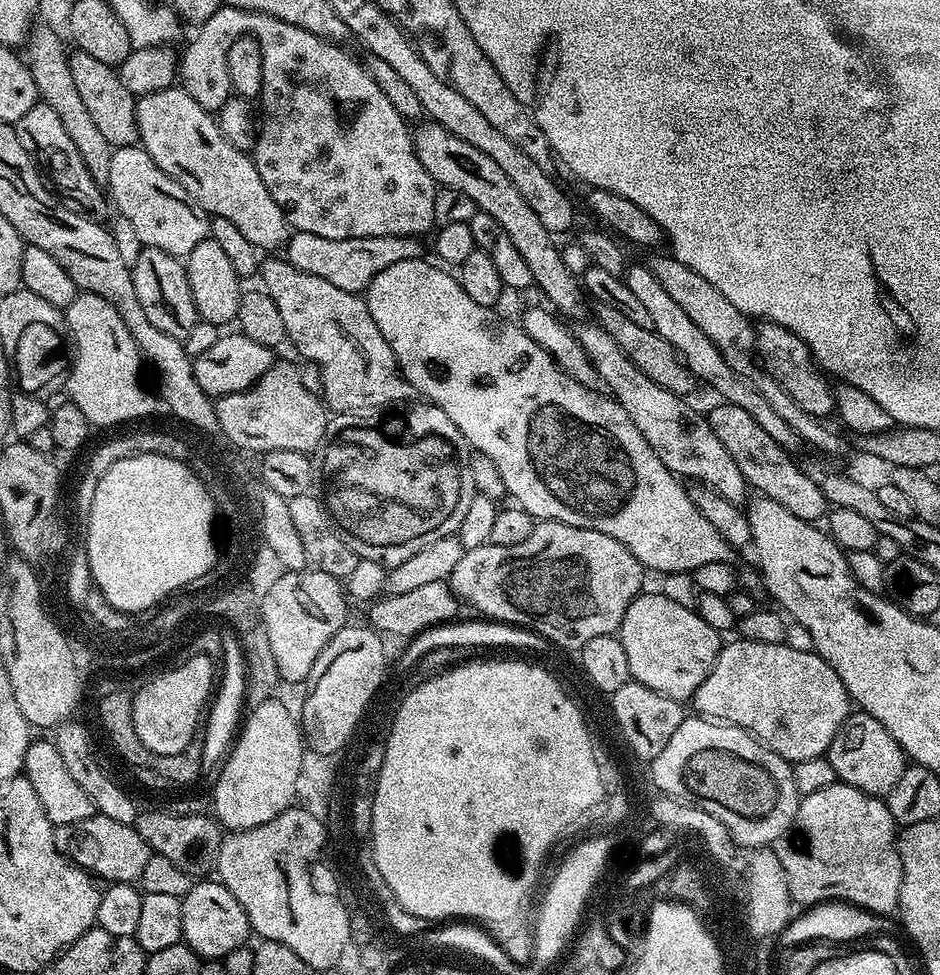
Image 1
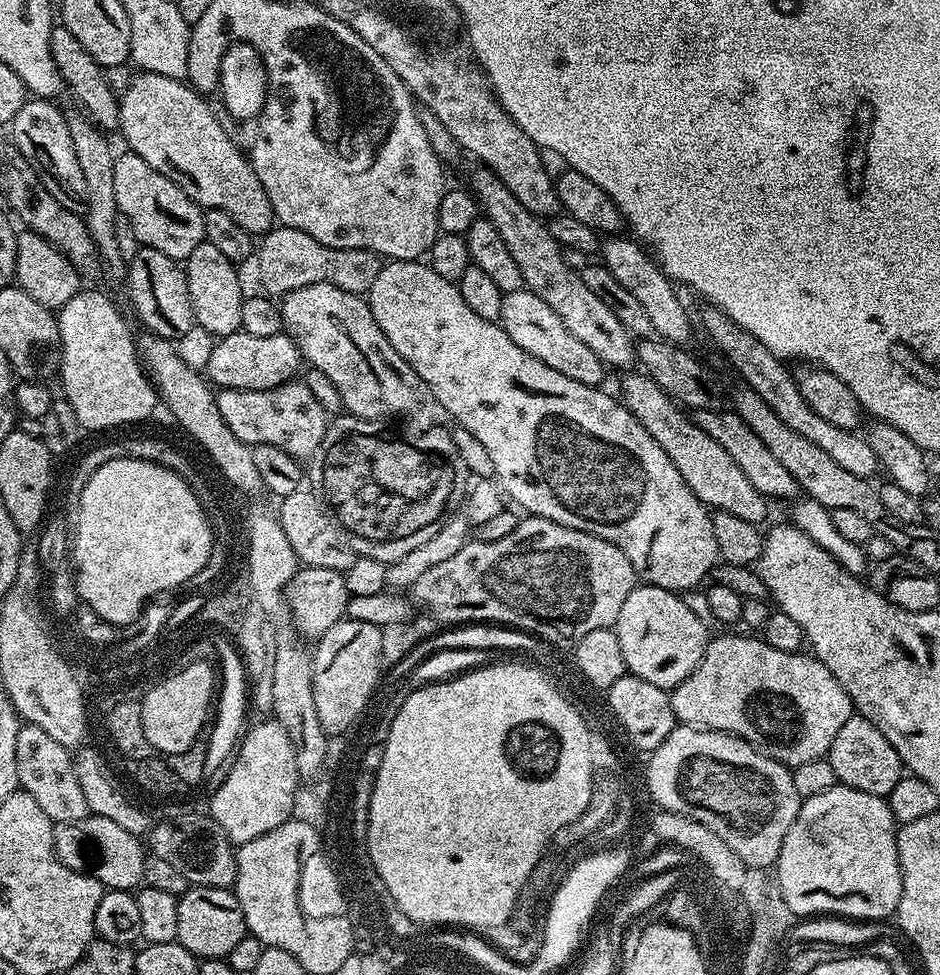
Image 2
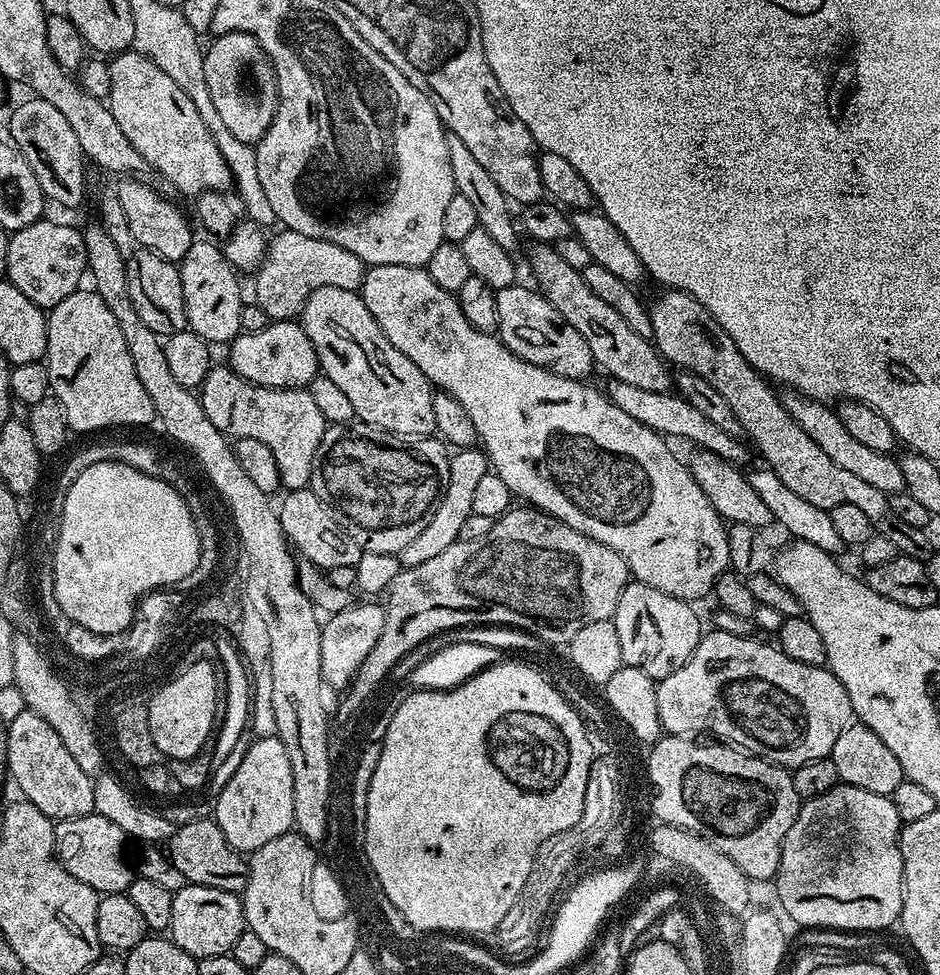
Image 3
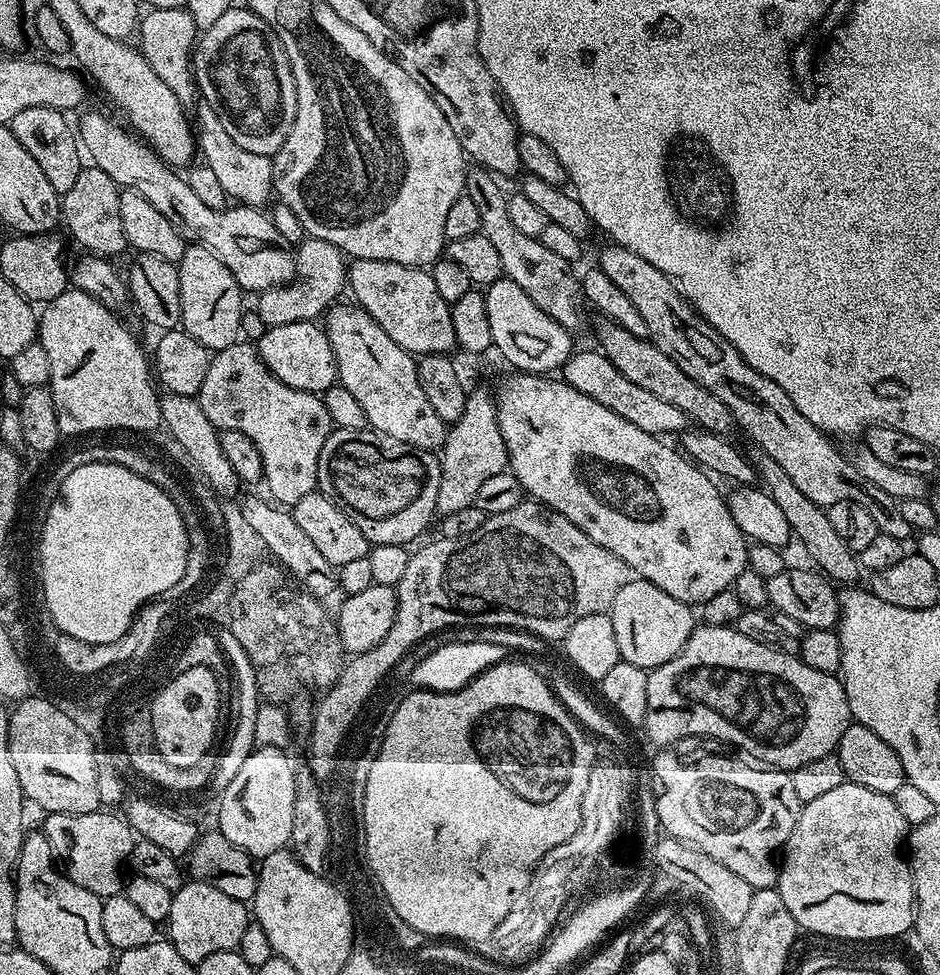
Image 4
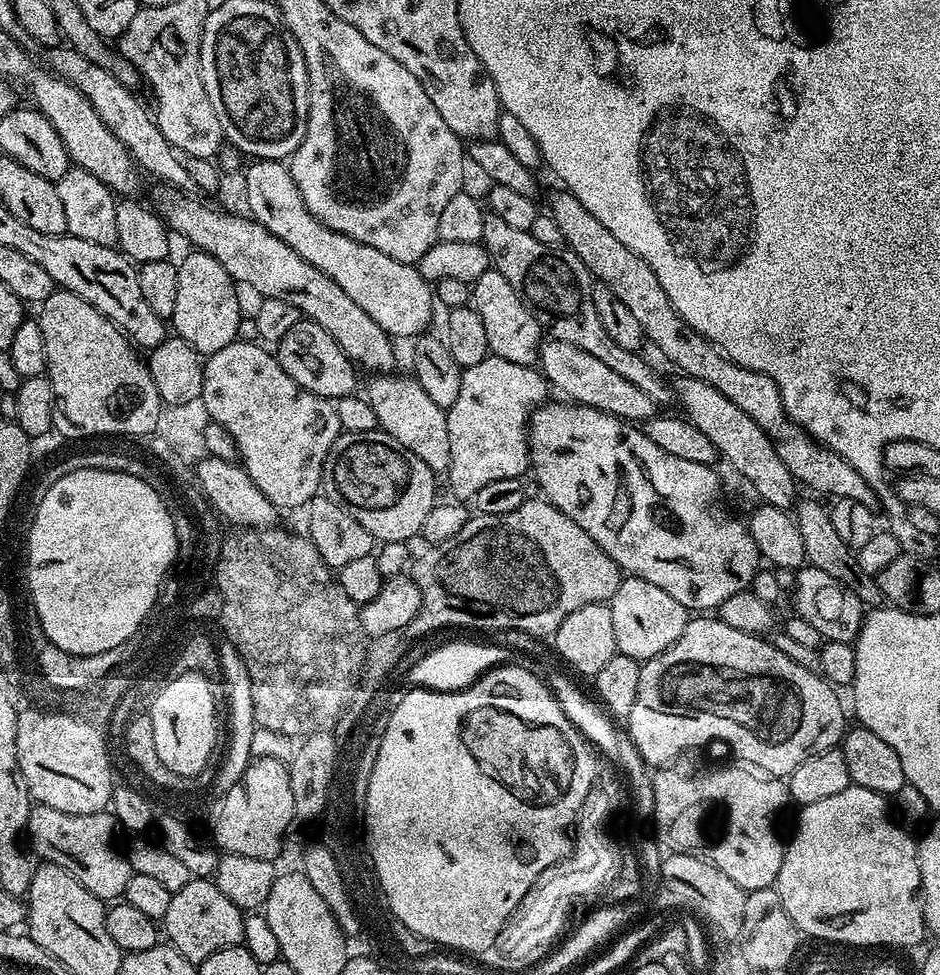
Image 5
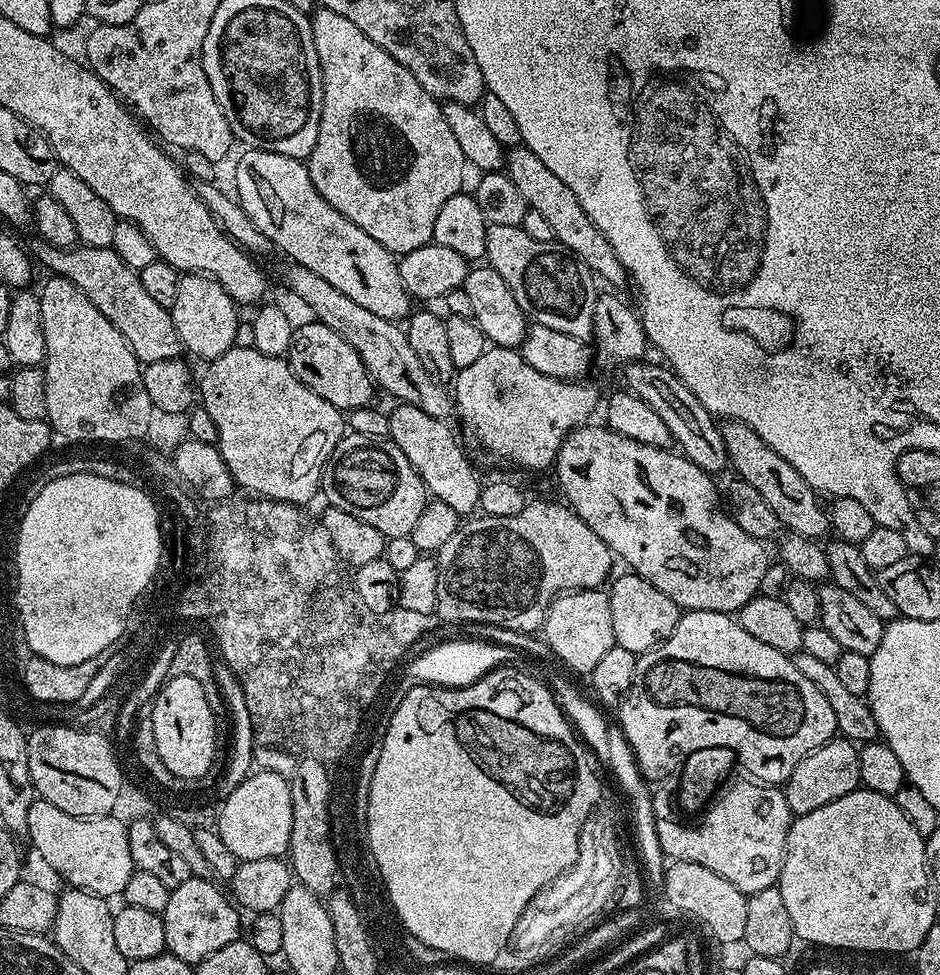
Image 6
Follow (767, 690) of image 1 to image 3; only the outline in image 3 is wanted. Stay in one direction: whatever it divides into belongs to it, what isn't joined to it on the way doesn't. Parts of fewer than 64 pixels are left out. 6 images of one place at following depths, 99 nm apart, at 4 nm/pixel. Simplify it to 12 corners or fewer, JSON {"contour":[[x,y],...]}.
{"contour":[[715,630],[656,685],[661,729],[789,770],[854,717],[827,667]]}

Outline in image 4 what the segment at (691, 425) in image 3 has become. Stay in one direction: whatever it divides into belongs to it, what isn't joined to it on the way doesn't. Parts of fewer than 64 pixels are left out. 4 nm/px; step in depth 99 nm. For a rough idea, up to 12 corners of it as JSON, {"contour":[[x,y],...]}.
{"contour":[[599,350],[573,351],[565,384],[651,436],[689,427]]}

